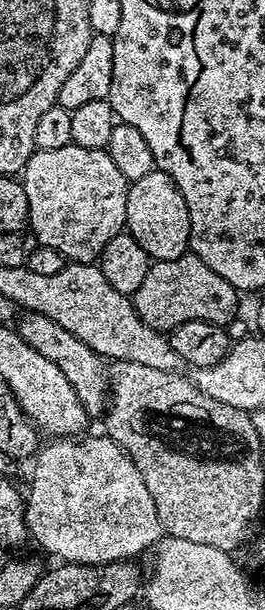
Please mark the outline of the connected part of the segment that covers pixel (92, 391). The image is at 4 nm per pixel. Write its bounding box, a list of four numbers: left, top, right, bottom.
[18,312,110,418]

